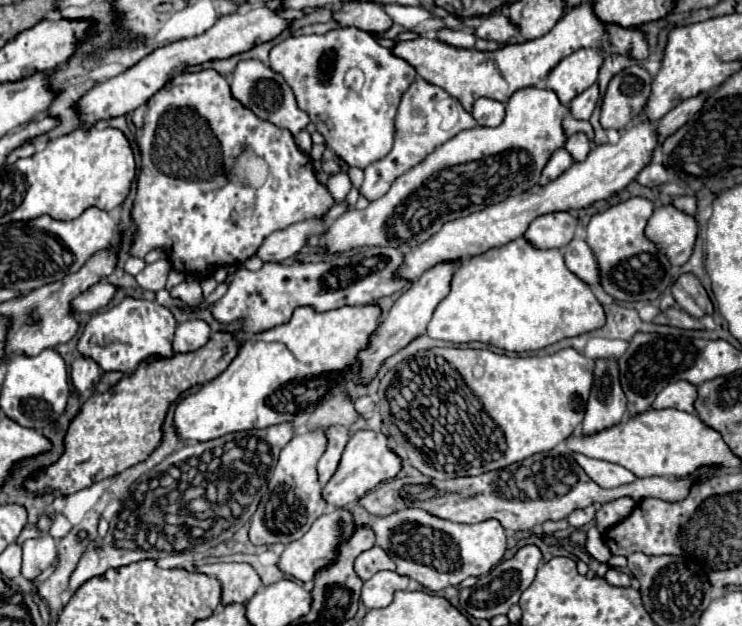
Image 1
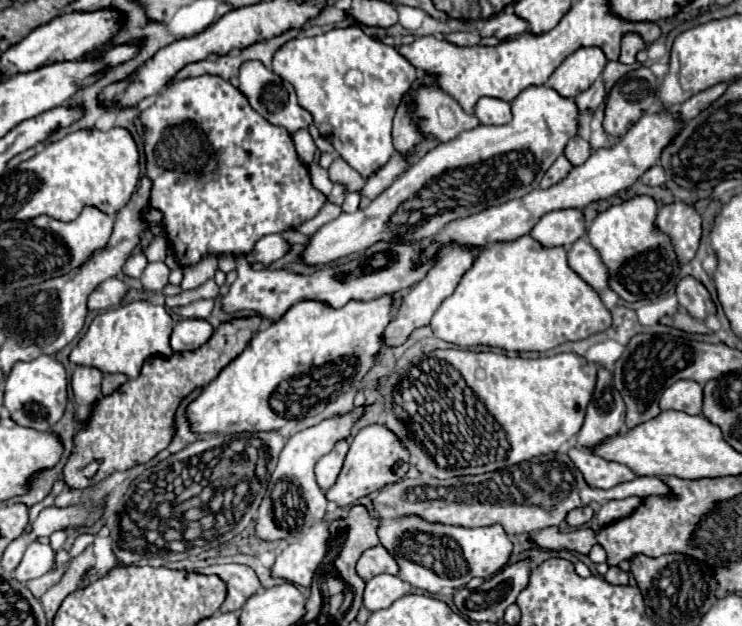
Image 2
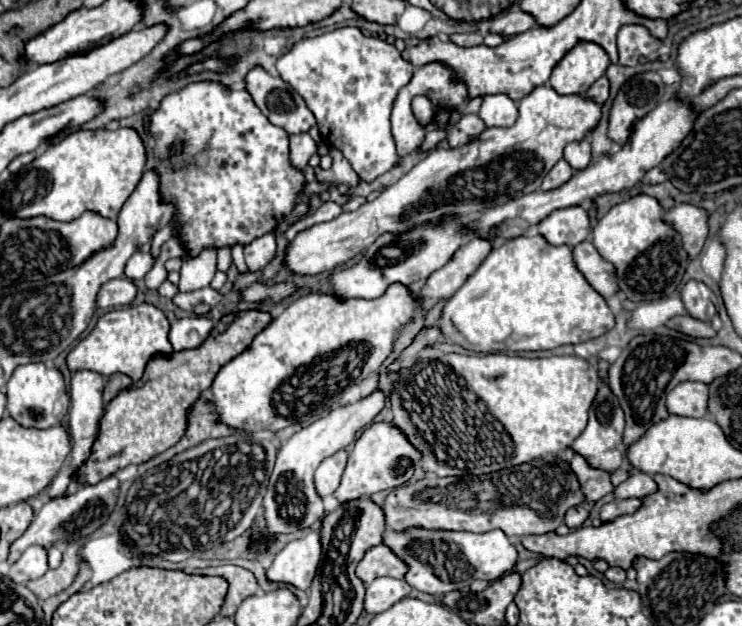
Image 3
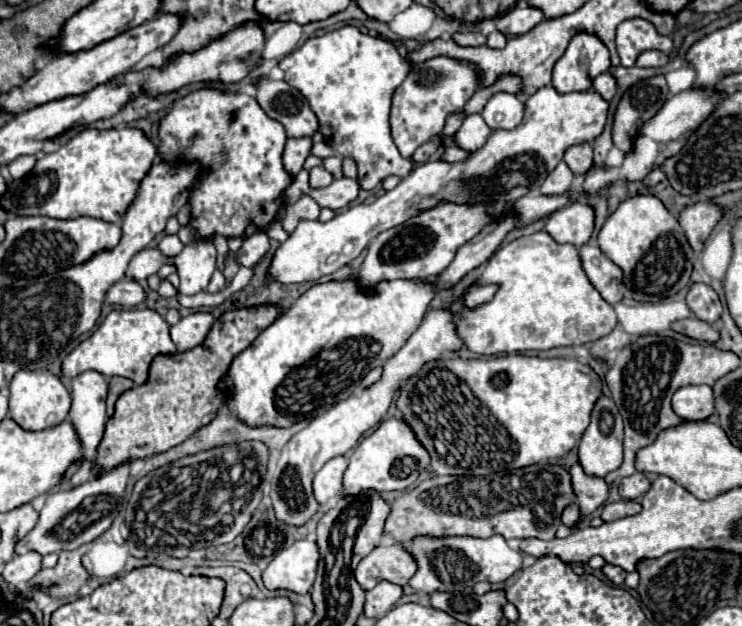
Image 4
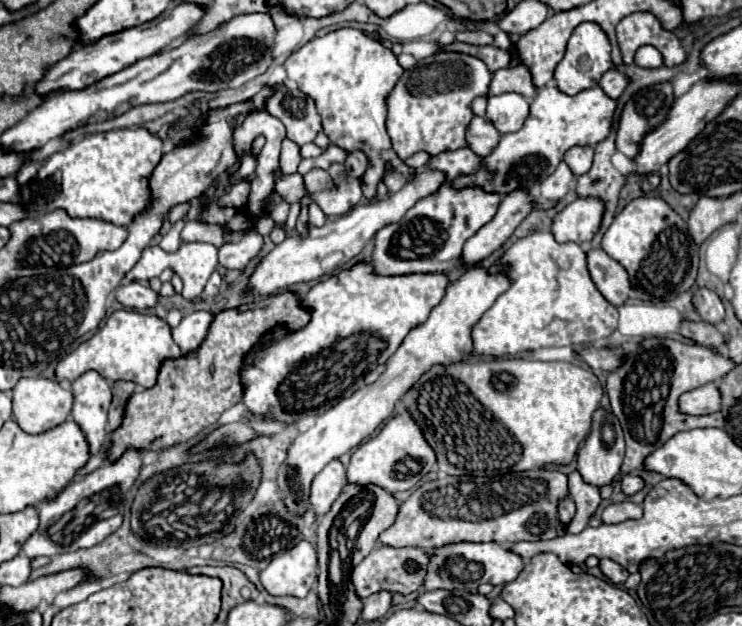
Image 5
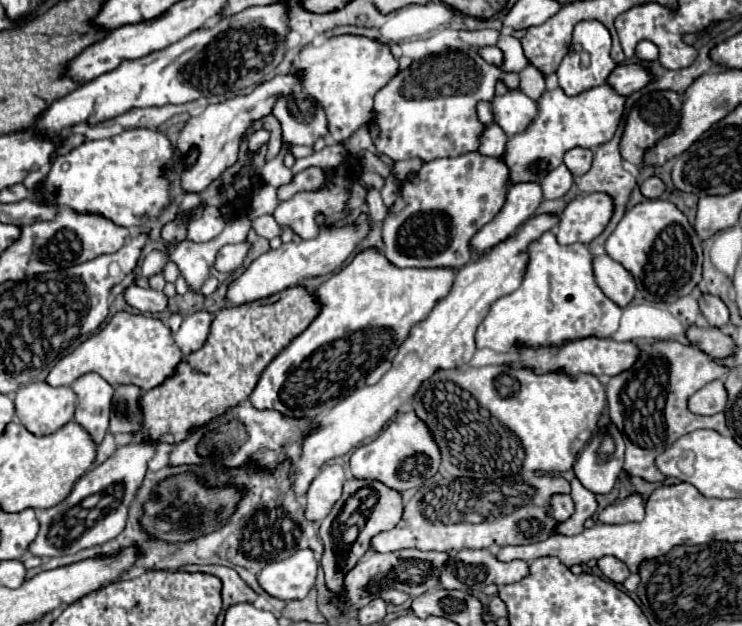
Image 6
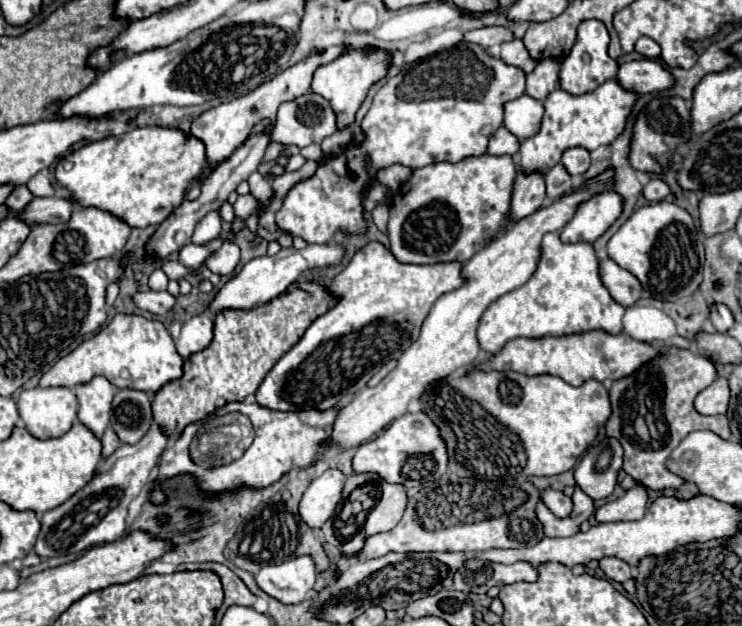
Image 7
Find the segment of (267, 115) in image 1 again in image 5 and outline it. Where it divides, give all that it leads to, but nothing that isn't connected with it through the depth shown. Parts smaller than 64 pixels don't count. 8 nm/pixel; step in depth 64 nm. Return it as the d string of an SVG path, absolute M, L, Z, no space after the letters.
M272 86L272 94L266 98L264 110L278 118L286 126L286 136L300 146L312 142L314 136L322 132L322 120L314 102L296 86Z

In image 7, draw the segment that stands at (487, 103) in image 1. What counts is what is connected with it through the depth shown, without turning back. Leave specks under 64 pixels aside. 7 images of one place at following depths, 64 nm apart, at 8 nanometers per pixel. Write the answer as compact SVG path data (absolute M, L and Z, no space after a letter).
M522 94L504 104L504 128L512 132L516 138L530 138L540 128L540 120L544 114L544 104L540 100Z

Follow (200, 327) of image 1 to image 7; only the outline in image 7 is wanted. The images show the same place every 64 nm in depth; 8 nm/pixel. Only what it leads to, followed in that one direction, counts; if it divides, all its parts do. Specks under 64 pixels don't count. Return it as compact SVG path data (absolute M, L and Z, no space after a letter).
M210 314L192 316L188 322L182 324L180 338L176 340L178 354L182 358L188 358L190 354L206 348L212 340L212 330L214 330L214 322Z

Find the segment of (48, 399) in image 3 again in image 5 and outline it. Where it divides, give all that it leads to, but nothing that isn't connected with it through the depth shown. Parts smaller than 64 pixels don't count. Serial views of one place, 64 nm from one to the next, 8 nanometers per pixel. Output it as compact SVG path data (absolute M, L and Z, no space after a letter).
M42 376L20 378L12 390L12 418L24 432L40 434L62 424L70 416L72 402L74 402L72 392L64 390L56 380L42 378Z

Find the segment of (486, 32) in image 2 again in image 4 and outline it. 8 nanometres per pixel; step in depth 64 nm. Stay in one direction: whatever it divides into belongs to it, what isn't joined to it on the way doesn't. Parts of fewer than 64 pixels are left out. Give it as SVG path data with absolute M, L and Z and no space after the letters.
M516 4L506 14L496 18L496 28L504 36L508 36L508 34L520 36L520 34L526 34L528 30L532 30L542 20L544 20L544 14L538 8L530 8L526 4Z

